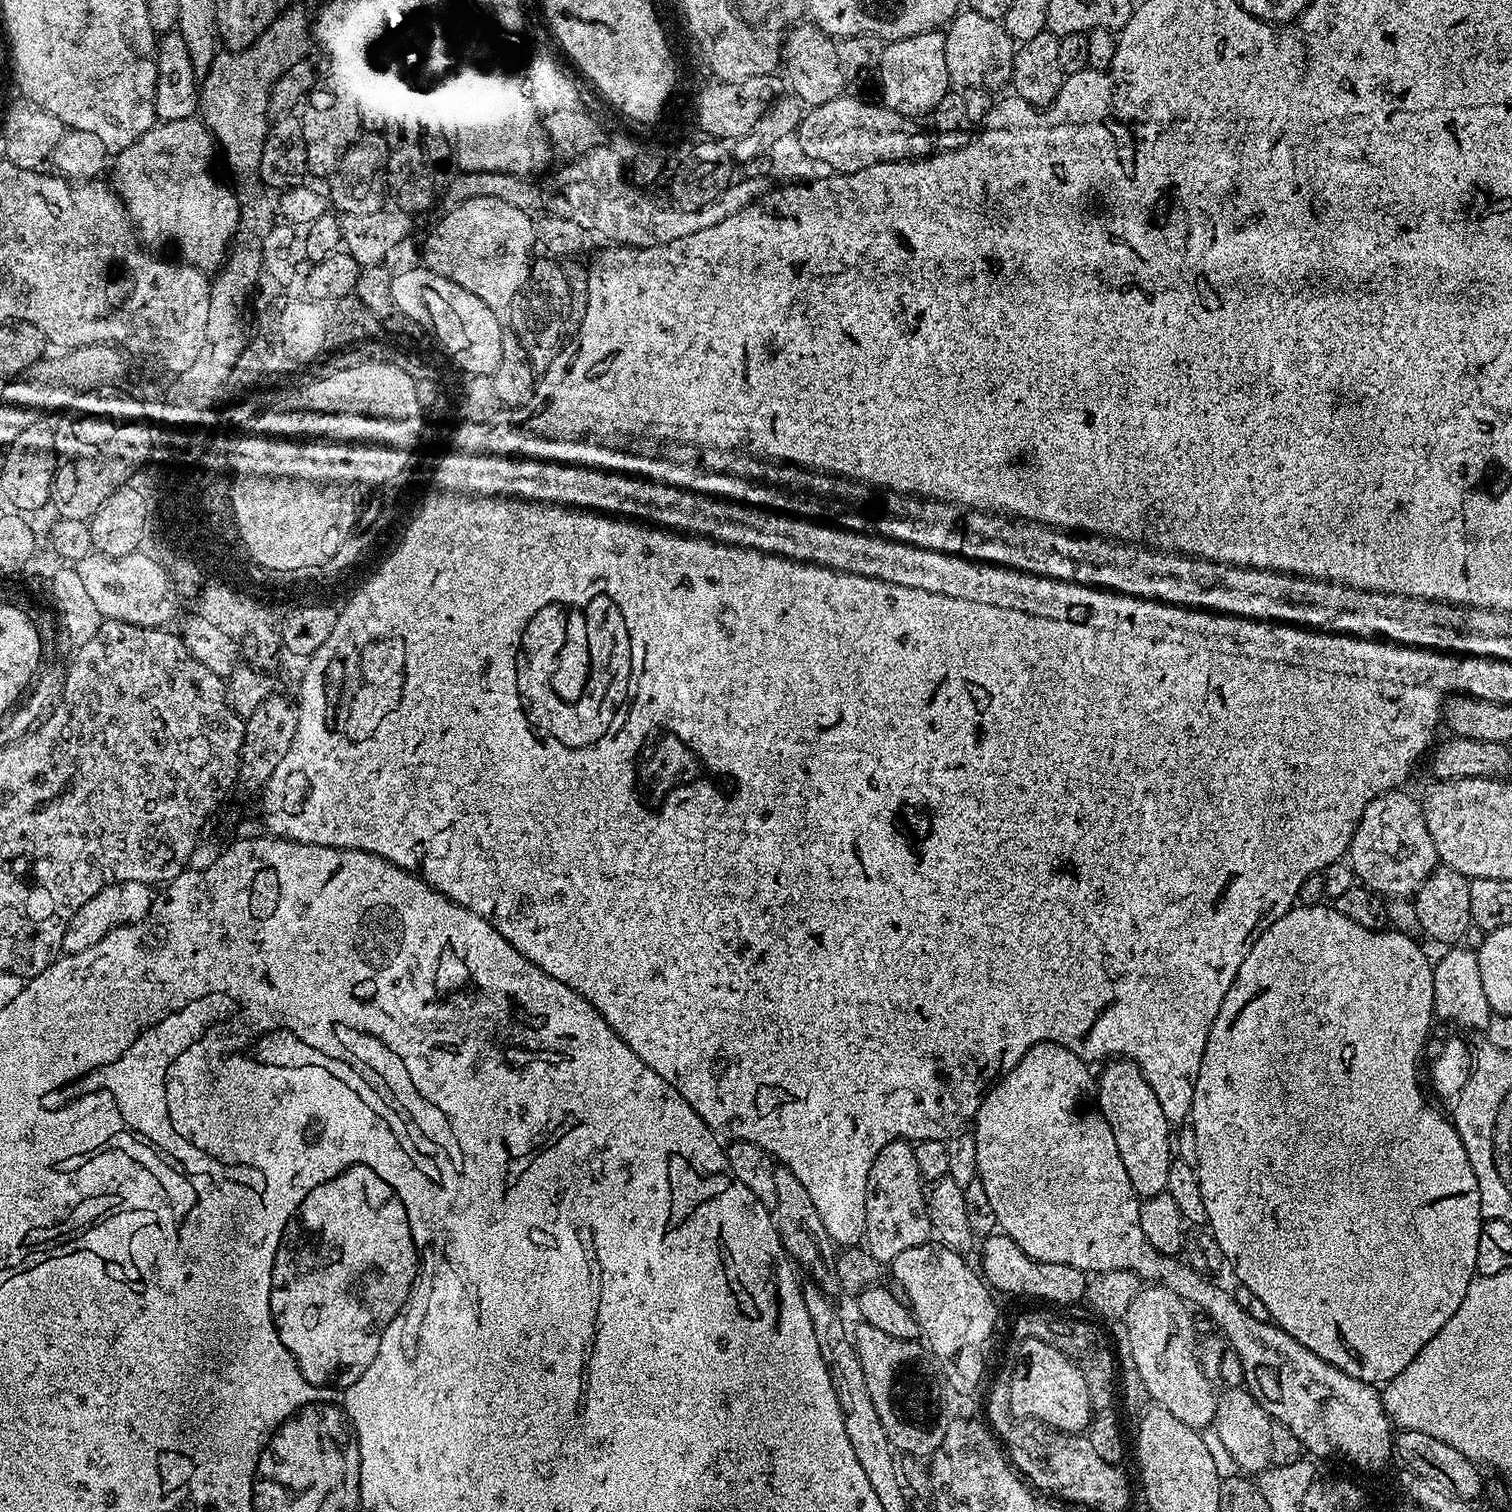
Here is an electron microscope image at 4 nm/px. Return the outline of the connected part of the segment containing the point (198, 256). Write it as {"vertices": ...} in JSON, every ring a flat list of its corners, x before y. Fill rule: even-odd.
{"vertices":[[203,119,166,120,153,124,142,138,130,146,121,148,112,168,114,191,128,212,128,219,145,249,160,254,163,248,176,248,175,255,183,263,194,266,200,272,212,274,223,265,230,245,240,225,240,206,235,195,216,181,212,169,214,141]]}

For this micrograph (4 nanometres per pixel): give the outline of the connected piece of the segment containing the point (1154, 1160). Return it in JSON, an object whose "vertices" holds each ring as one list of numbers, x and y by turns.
{"vertices":[[1112,1058,1103,1065,1096,1080,1096,1106,1106,1118,1110,1130,1114,1130,1114,1142,1117,1143,1118,1154,1121,1155,1122,1166,1129,1175,1130,1184,1137,1197,1146,1199,1167,1191,1170,1178,1170,1154,1172,1155,1172,1140,1169,1136,1170,1125,1166,1114,1162,1114,1162,1106,1158,1106,1158,1098,1154,1098,1154,1090,1140,1073,1140,1067,1133,1060]]}

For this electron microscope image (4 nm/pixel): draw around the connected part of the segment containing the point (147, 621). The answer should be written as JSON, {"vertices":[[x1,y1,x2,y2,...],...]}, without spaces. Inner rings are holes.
{"vertices":[[144,550,128,553,122,557,114,557,105,554,93,554,75,561,74,567,78,577,82,578,91,601,96,602,103,619,117,620,118,622,130,622,134,626,143,628,164,628,172,620,176,612,177,589,174,581,165,565,160,564,152,556,147,556]]}

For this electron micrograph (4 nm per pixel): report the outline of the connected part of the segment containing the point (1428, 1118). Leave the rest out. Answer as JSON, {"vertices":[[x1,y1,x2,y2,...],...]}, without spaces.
{"vertices":[[1321,902,1314,905,1293,906,1289,912,1282,914,1274,926,1270,926,1250,946,1250,954,1238,966,1238,974,1234,974,1234,982,1230,982,1230,990,1226,990,1226,998,1222,998,1222,1006,1218,1006,1218,1018,1214,1018,1214,1026,1210,1026,1210,1038,1206,1038,1206,1050,1202,1054,1202,1066,1198,1070,1198,1082,1194,1086,1194,1102,1192,1103,1192,1115,1190,1127,1194,1130,1196,1139,1196,1180,1200,1183,1200,1204,1204,1207,1204,1216,1208,1219,1210,1235,1217,1240,1218,1246,1222,1248,1225,1261,1230,1265,1230,1272,1240,1279,1239,1283,1246,1290,1255,1294,1266,1310,1272,1315,1271,1323,1290,1334,1302,1346,1306,1346,1318,1358,1322,1358,1328,1364,1333,1364,1338,1370,1350,1374,1350,1378,1358,1378,1362,1382,1373,1386,1383,1386,1389,1380,1393,1380,1410,1362,1414,1362,1414,1354,1446,1326,1454,1318,1454,1310,1462,1306,1462,1298,1466,1298,1466,1286,1470,1286,1473,1276,1476,1275,1476,1259,1478,1258,1478,1234,1482,1217,1480,1215,1480,1195,1478,1194,1478,1180,1474,1178,1474,1172,1470,1170,1469,1159,1457,1138,1456,1128,1451,1119,1440,1112,1435,1112,1430,1105,1424,1101,1420,1093,1420,1080,1416,1077,1416,1063,1420,1060,1420,1051,1424,1048,1424,1039,1428,1036,1428,1027,1434,1024,1434,984,1432,982,1433,961,1416,945,1417,941,1411,936,1402,934,1395,930,1377,930,1358,926,1358,922,1350,922,1346,914,1338,914,1334,906]]}

